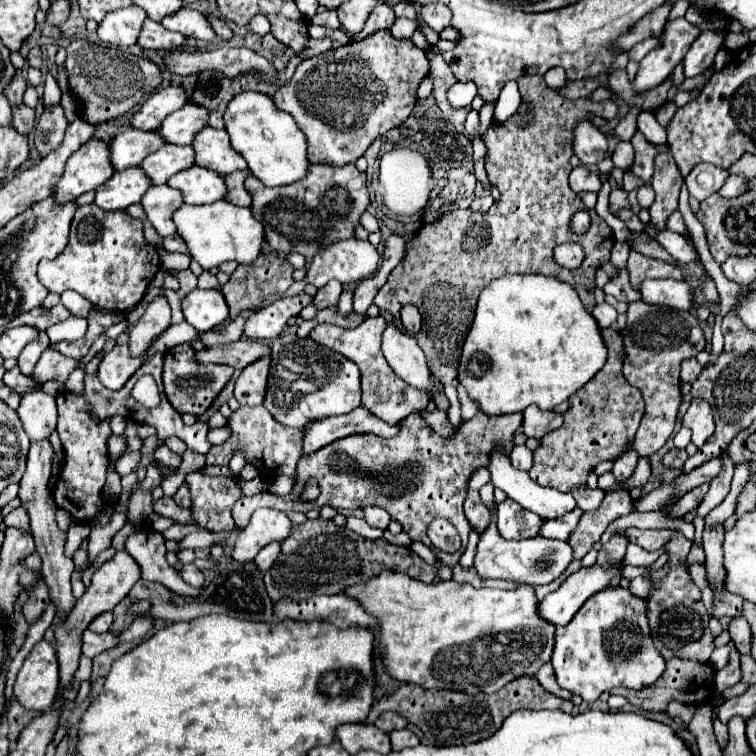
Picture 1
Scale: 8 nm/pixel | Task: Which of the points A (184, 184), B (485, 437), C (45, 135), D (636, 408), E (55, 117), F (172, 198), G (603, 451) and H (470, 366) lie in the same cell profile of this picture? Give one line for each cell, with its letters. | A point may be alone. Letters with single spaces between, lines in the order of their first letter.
A
B
C E
D G
F
H

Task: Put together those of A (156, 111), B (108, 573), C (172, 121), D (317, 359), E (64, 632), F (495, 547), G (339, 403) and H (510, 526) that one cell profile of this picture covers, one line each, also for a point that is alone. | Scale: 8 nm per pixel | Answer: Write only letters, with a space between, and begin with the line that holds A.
A
B E
C
D G
F
H

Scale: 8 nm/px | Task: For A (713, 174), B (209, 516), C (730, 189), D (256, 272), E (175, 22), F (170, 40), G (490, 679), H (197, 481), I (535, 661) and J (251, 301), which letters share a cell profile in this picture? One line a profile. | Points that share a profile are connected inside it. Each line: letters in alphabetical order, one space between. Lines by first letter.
A
B H
C
D J
E
F
G I

